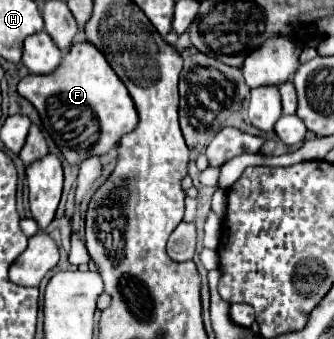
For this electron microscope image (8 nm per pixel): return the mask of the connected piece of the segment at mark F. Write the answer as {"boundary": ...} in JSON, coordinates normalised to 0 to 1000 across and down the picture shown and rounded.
{"boundary":[[[263,121],[222,127],[168,209],[72,227],[54,245],[54,274],[114,322],[132,381],[216,487],[246,481],[257,463],[323,451],[347,434],[353,410],[401,386],[413,363],[407,316],[371,245],[335,209],[311,162]]]}

